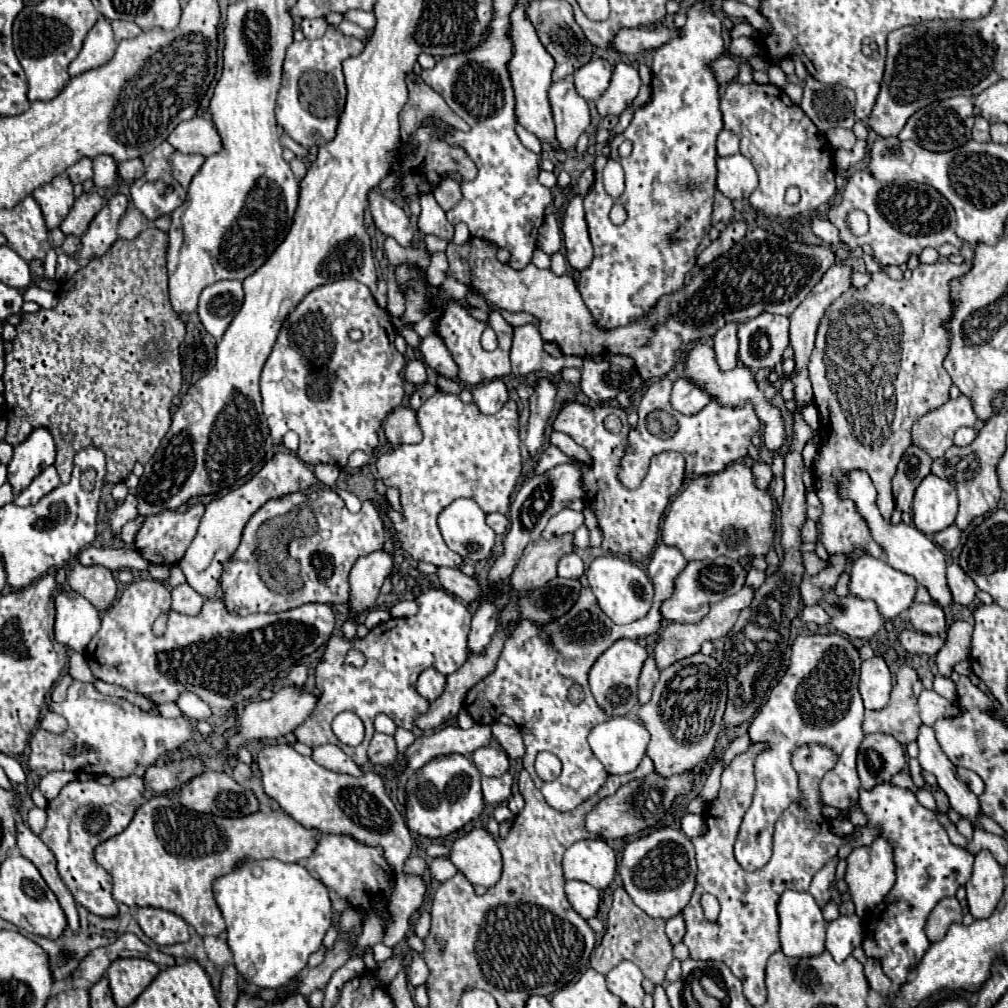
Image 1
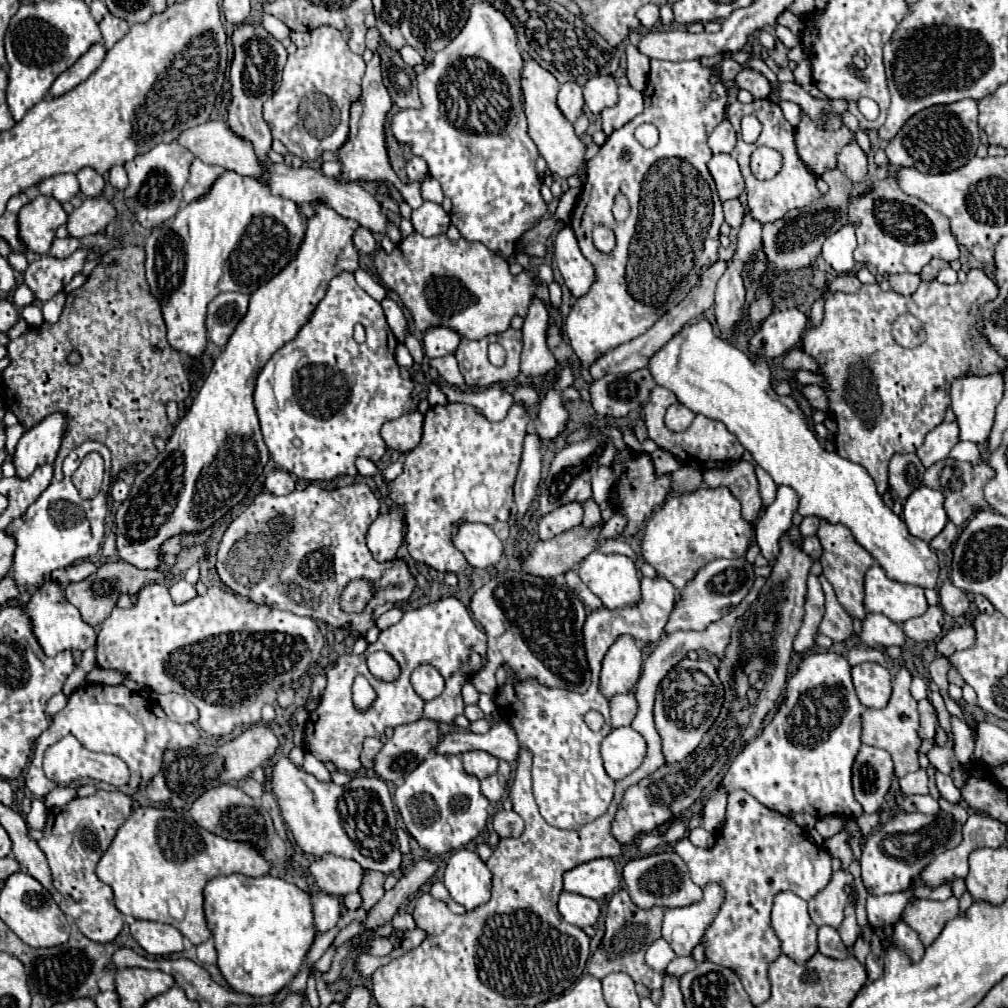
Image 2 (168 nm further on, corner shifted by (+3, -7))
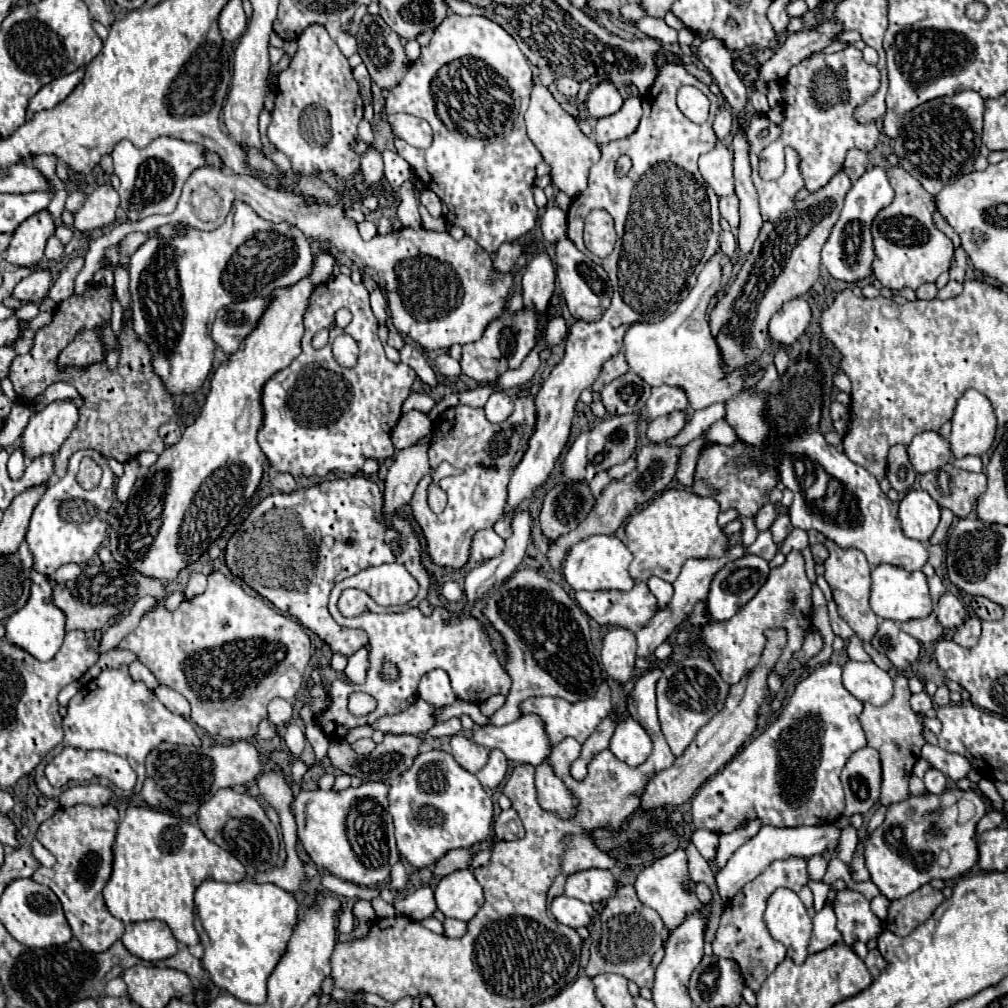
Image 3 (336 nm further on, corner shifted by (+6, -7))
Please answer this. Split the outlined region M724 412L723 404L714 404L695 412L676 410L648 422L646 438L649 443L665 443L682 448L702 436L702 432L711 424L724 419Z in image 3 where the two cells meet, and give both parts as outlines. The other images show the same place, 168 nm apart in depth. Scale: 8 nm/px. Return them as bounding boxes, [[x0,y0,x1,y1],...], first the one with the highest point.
[[665,404,725,448],[646,410,689,443]]

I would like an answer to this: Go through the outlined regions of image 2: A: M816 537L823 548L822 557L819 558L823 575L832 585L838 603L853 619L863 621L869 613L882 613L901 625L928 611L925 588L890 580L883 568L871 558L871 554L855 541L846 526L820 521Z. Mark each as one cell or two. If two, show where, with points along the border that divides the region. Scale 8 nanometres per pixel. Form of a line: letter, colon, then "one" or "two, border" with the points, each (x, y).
A: two, border (875, 563), (865, 572), (863, 583), (863, 605), (869, 612)

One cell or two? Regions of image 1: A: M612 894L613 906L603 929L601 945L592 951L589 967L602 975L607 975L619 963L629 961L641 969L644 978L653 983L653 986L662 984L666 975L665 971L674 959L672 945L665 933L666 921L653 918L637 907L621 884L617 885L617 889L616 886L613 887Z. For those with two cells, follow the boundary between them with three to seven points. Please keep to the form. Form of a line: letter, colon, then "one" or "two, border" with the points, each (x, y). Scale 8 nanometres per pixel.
A: one

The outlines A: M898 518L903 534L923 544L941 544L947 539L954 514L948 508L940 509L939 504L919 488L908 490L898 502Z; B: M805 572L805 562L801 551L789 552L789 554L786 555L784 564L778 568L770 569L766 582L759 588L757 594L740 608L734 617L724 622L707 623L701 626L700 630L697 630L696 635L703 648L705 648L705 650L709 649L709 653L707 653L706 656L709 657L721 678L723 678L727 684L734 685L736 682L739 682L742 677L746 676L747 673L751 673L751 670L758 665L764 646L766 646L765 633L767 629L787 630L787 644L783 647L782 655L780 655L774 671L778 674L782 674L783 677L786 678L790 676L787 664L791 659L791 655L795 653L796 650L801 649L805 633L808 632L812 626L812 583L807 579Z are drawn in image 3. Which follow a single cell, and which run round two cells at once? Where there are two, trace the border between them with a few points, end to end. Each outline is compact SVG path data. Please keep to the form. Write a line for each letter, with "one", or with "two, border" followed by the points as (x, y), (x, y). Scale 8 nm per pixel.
A: two, border (940, 509), (939, 521), (928, 539), (929, 543)
B: one

